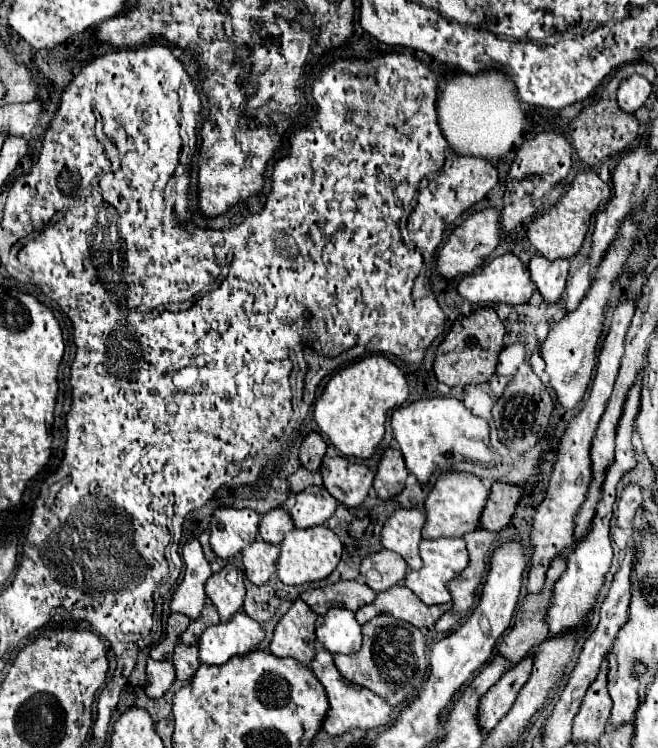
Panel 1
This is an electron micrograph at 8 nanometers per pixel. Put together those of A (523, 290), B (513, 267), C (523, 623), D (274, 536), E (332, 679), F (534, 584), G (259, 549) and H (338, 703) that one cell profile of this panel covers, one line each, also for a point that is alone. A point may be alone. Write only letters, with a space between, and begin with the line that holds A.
A B
C
D
E H
F
G

